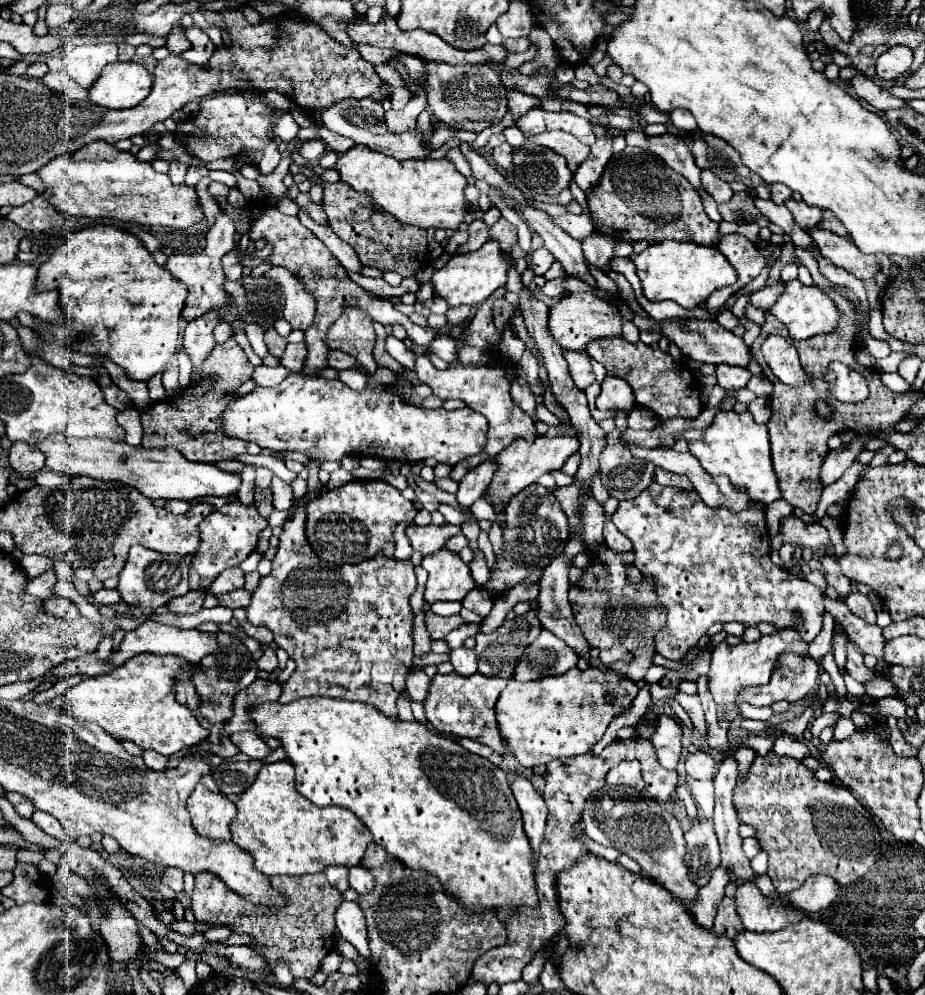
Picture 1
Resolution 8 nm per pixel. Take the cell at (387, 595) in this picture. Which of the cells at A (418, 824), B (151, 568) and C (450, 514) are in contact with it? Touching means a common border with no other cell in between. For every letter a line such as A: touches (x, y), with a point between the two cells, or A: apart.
A: touches (341, 698)
B: apart
C: apart

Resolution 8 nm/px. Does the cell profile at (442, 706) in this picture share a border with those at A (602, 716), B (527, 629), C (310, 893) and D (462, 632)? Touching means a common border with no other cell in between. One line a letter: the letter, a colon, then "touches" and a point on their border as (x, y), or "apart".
A: touches (496, 719)
B: touches (492, 675)
C: apart
D: apart

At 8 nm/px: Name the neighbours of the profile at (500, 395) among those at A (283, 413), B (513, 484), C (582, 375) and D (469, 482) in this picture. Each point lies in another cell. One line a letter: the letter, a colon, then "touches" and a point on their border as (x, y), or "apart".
A: touches (486, 435)
B: touches (514, 441)
C: apart
D: touches (474, 467)

